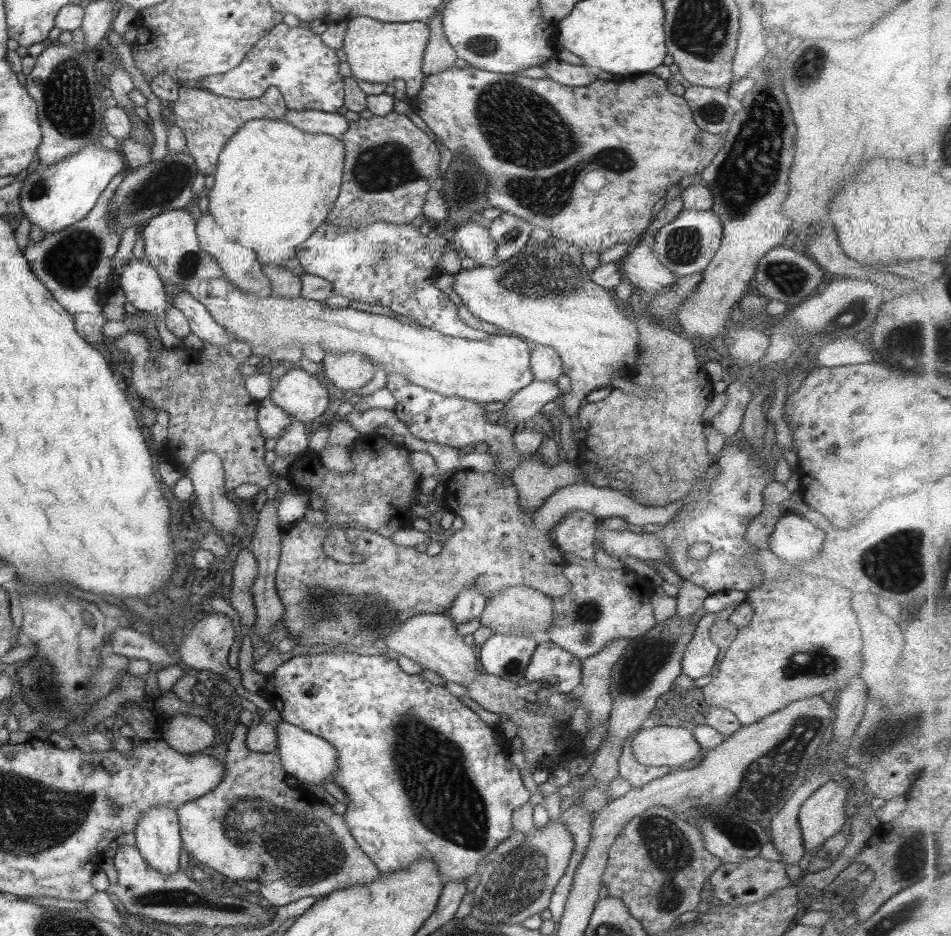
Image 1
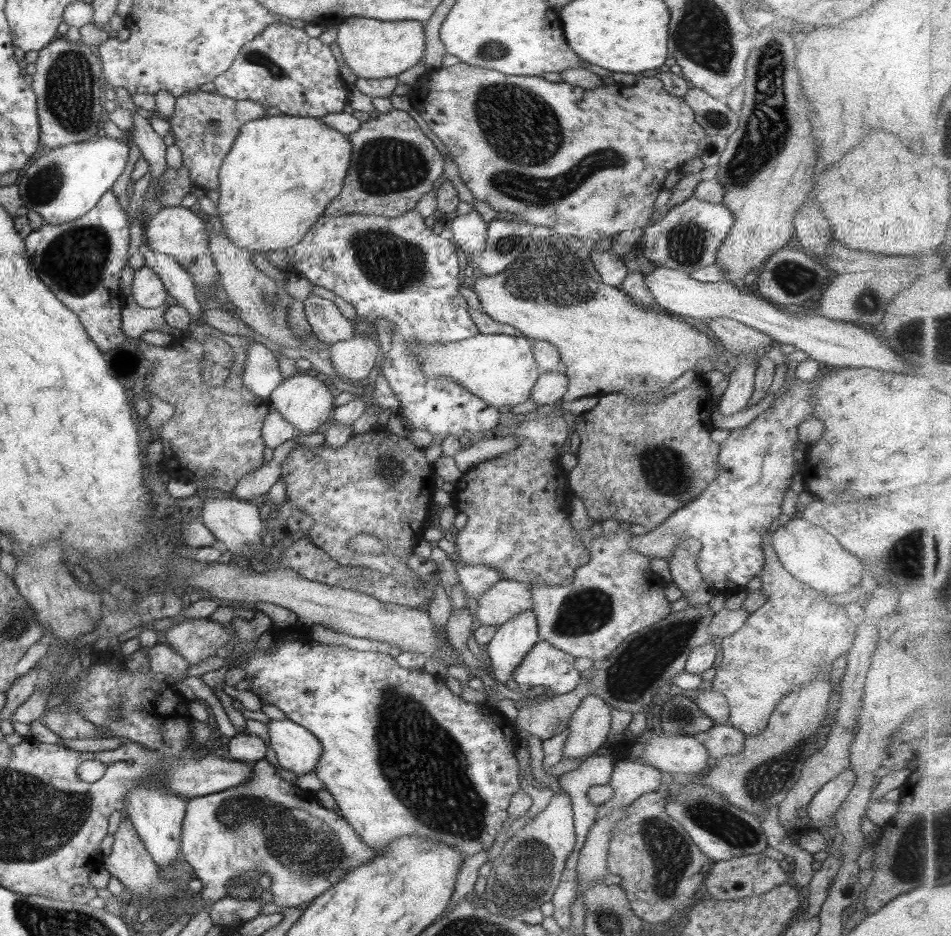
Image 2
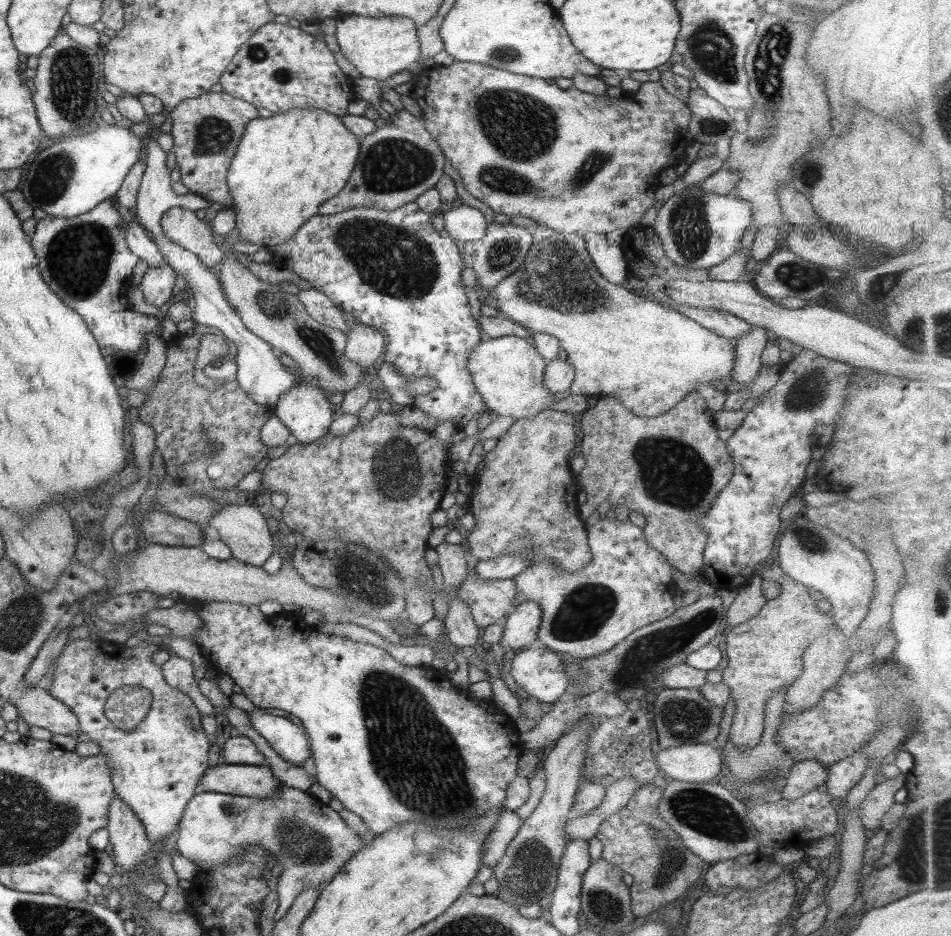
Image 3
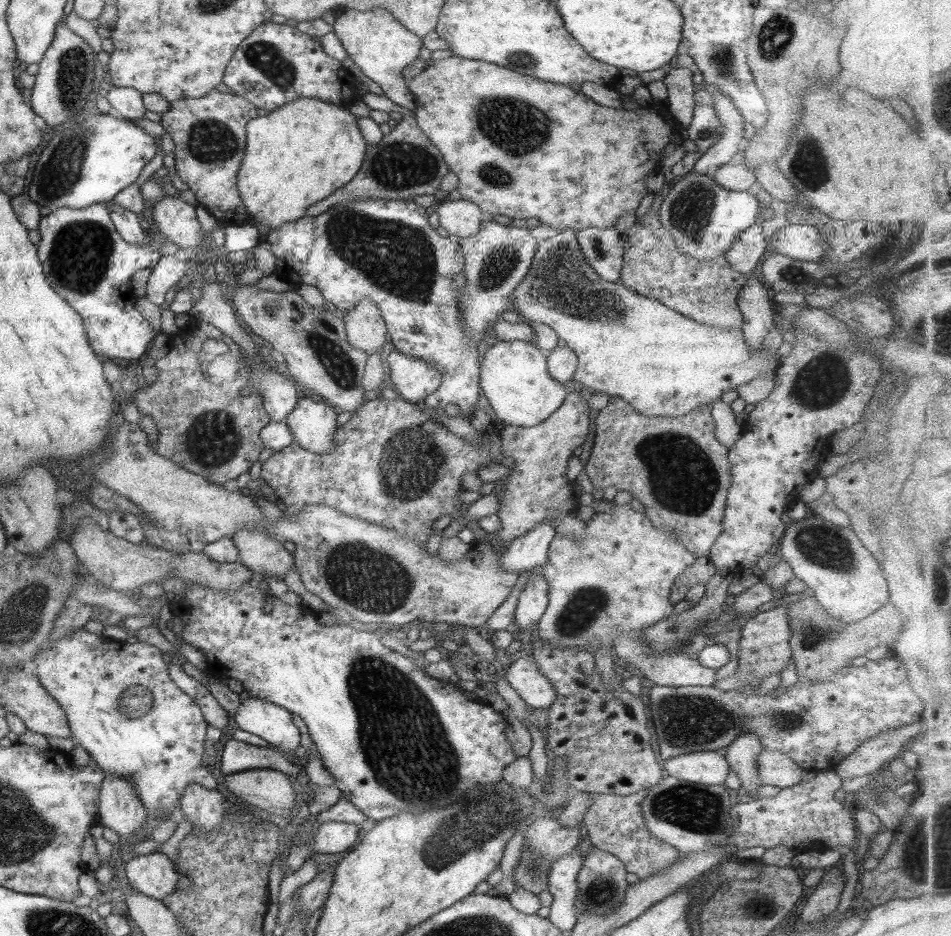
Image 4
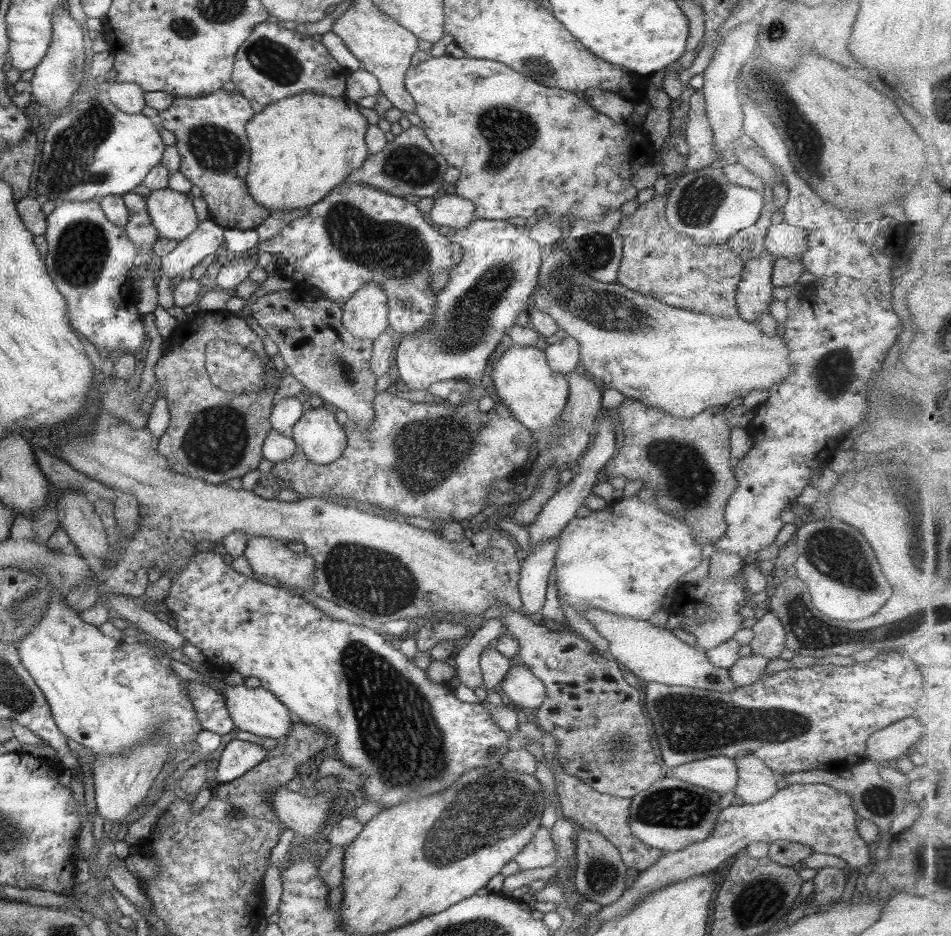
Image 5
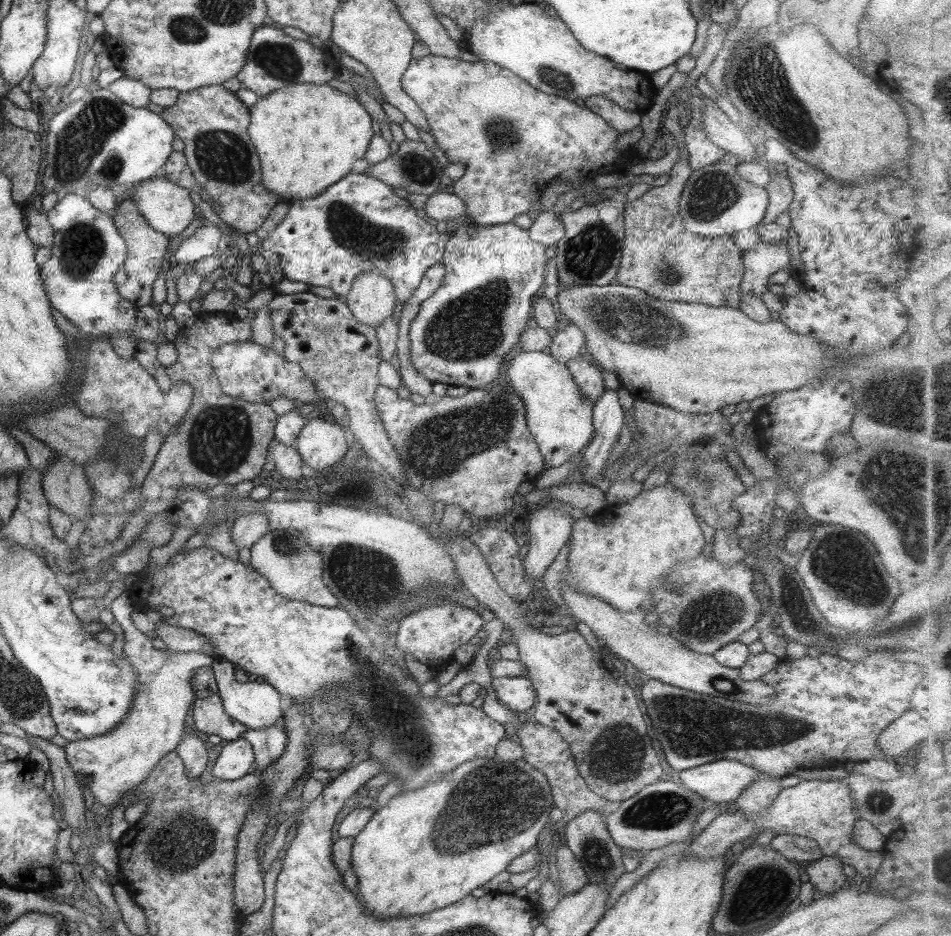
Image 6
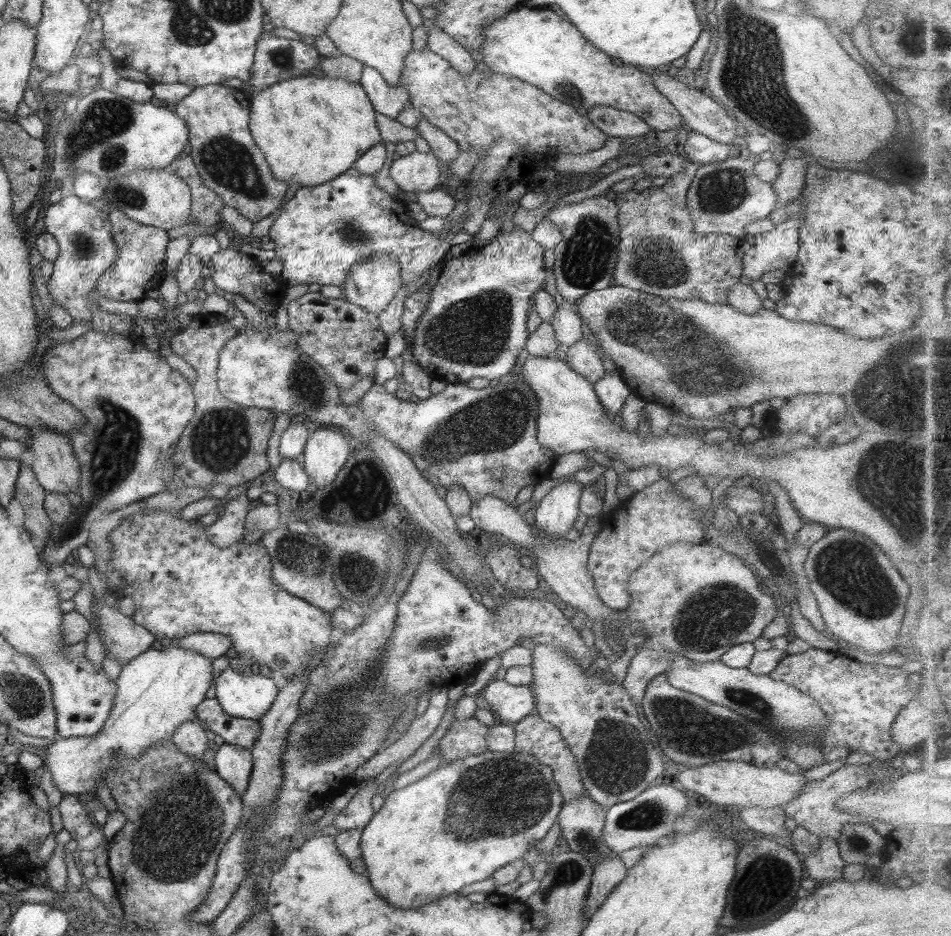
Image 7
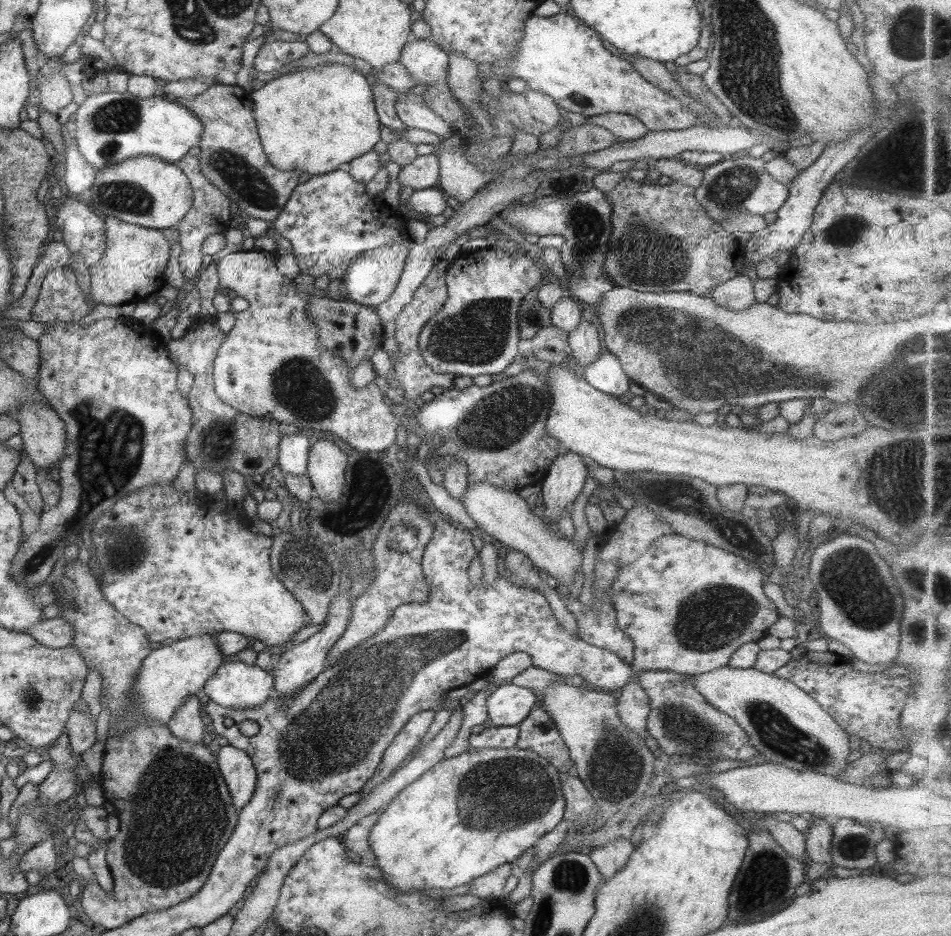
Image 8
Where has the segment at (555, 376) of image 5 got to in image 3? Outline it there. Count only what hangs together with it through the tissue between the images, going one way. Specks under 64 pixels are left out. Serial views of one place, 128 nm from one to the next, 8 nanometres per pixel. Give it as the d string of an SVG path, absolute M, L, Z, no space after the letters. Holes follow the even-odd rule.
M503 336L483 338L468 355L465 369L471 373L473 386L481 395L486 412L517 421L532 420L552 404L553 396L541 385L545 365L529 339Z

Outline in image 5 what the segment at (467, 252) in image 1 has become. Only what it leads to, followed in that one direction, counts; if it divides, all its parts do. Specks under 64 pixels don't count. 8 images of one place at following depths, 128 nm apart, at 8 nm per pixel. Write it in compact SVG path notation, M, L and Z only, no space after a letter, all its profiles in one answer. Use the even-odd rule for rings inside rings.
M445 194L434 197L433 206L428 213L435 227L448 226L457 230L473 221L475 218L473 211L475 211L475 206L472 202L456 194Z

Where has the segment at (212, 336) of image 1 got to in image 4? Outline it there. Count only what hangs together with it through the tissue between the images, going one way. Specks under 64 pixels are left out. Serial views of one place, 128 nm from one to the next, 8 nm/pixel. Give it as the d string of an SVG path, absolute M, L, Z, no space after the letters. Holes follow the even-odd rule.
M113 201L104 203L109 210L109 216L114 229L119 236L131 245L143 245L149 243L148 232L139 217L126 208L115 205Z

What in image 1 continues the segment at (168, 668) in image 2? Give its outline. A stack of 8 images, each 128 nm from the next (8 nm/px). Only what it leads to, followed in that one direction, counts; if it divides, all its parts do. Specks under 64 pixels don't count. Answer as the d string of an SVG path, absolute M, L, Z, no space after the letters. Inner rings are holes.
M113 628L108 632L106 642L106 650L127 659L147 660L150 666L159 669L178 662L176 656L169 655L163 647L152 641L149 634L139 633L133 628Z

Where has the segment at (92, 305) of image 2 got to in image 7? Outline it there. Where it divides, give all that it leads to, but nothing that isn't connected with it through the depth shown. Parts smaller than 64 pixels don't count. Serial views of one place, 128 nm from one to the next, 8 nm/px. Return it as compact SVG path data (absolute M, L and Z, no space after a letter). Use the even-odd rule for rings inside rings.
M68 195L67 197L60 198L54 204L50 204L44 215L45 230L53 235L58 246L57 258L53 260L53 269L51 277L45 283L51 299L55 300L56 304L63 306L66 312L71 316L72 320L87 320L91 322L91 314L86 305L87 294L97 301L99 309L108 314L127 315L133 318L138 313L138 304L136 302L120 302L110 299L103 299L96 296L94 290L95 282L103 275L103 272L117 259L117 248L113 242L111 234L111 224L108 218L108 212L94 204L87 203L75 195Z

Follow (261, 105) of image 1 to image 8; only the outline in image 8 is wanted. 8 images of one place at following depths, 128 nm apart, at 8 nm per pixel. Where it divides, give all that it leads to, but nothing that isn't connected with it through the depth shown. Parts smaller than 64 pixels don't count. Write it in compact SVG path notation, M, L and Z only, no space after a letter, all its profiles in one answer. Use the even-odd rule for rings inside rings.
M216 82L197 94L193 100L177 100L177 103L191 111L203 125L199 136L199 169L209 179L209 183L236 202L244 216L272 222L299 182L297 170L275 169L263 153L255 119L253 119L250 93L236 84L224 85Z

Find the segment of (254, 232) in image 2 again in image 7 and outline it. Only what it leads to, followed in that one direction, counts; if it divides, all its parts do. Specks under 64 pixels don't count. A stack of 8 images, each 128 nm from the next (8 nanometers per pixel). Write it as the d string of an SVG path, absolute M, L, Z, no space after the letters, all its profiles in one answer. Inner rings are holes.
M301 76L299 78L283 79L281 82L277 82L271 86L265 87L265 89L254 91L249 97L249 114L248 114L248 127L255 145L263 154L265 162L271 169L271 175L277 179L277 181L285 181L287 186L289 184L298 184L299 187L311 187L319 185L319 183L325 183L345 172L352 166L353 162L357 160L361 155L365 154L371 146L375 144L383 143L381 135L379 134L377 125L375 124L375 111L363 90L360 83L351 83L345 78L333 79L333 78L317 78L317 76Z

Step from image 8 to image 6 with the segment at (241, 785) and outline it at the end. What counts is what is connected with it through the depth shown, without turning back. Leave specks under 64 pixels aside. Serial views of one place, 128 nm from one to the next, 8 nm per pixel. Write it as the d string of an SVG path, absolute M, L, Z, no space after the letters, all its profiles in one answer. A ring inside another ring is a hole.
M239 737L237 740L228 741L227 745L221 748L211 768L212 780L215 782L238 780L250 773L253 760L253 751L246 740Z

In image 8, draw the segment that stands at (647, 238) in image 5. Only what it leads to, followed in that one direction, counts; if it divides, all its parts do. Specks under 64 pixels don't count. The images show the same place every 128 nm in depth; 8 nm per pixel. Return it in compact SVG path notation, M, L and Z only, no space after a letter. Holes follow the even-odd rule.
M624 177L607 193L604 193L605 200L611 206L611 235L609 235L609 249L605 253L605 261L603 261L604 272L606 272L616 287L624 287L641 293L669 293L669 292L686 292L697 294L698 296L709 297L709 288L714 288L735 276L741 275L744 264L744 251L742 250L742 238L723 230L719 223L715 223L713 219L707 217L707 213L703 212L703 207L695 201L693 197L694 187L679 184L679 182L669 181L665 185L644 185Z

